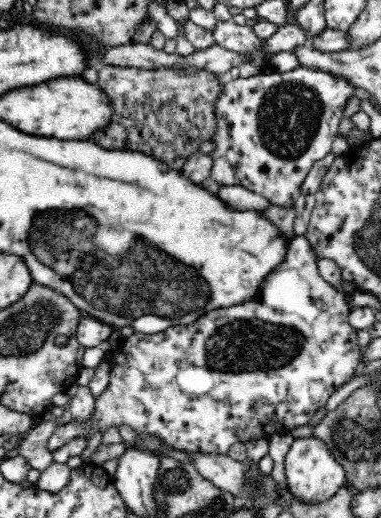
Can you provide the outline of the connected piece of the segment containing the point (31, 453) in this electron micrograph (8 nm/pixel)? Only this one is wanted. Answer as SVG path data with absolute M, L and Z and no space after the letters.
M38 420L37 424L21 438L19 454L32 469L45 472L47 467L54 463L52 452L47 450L47 443L59 427L61 426L52 420Z

